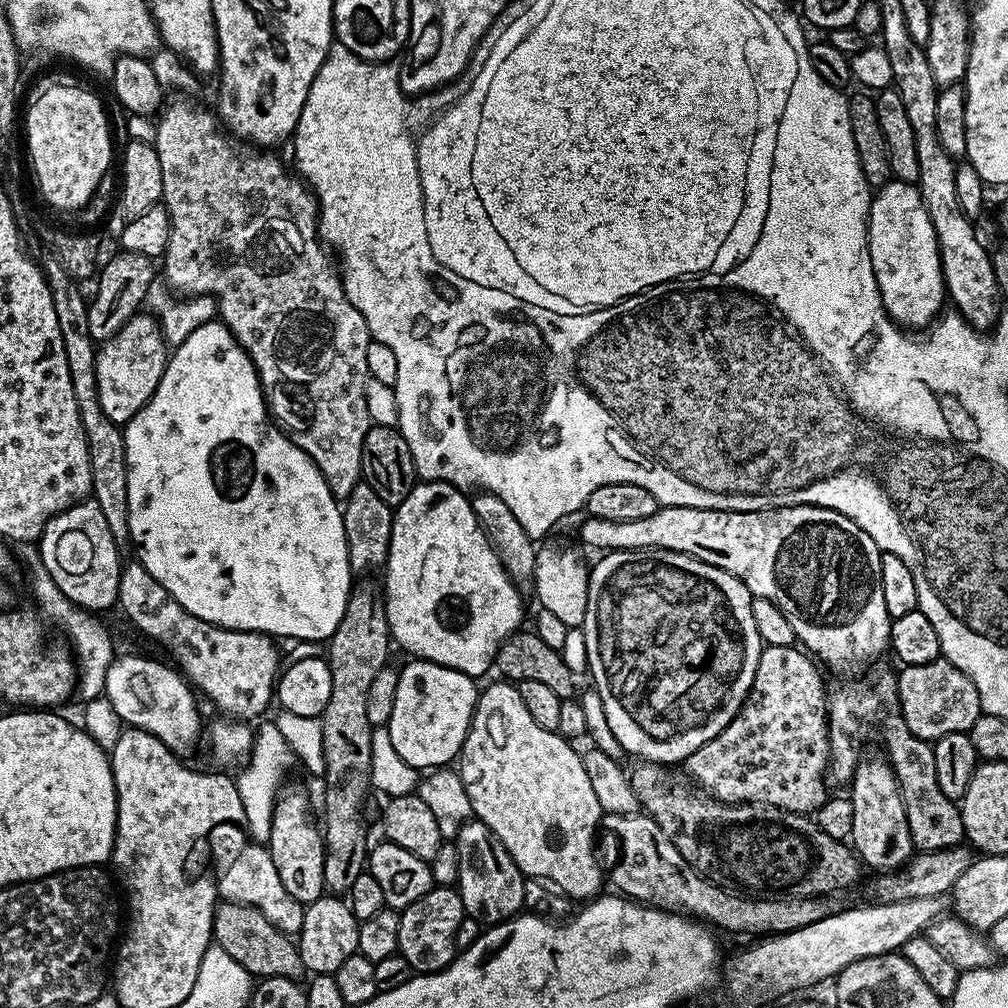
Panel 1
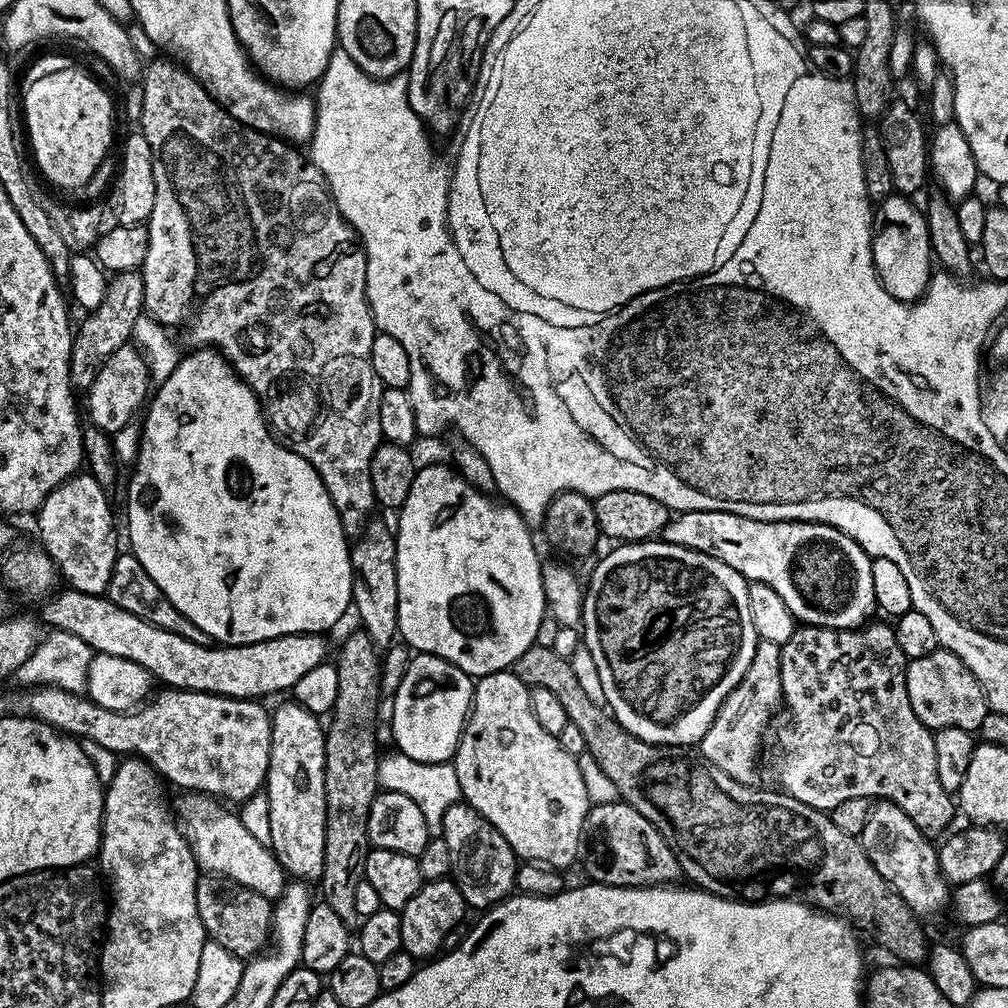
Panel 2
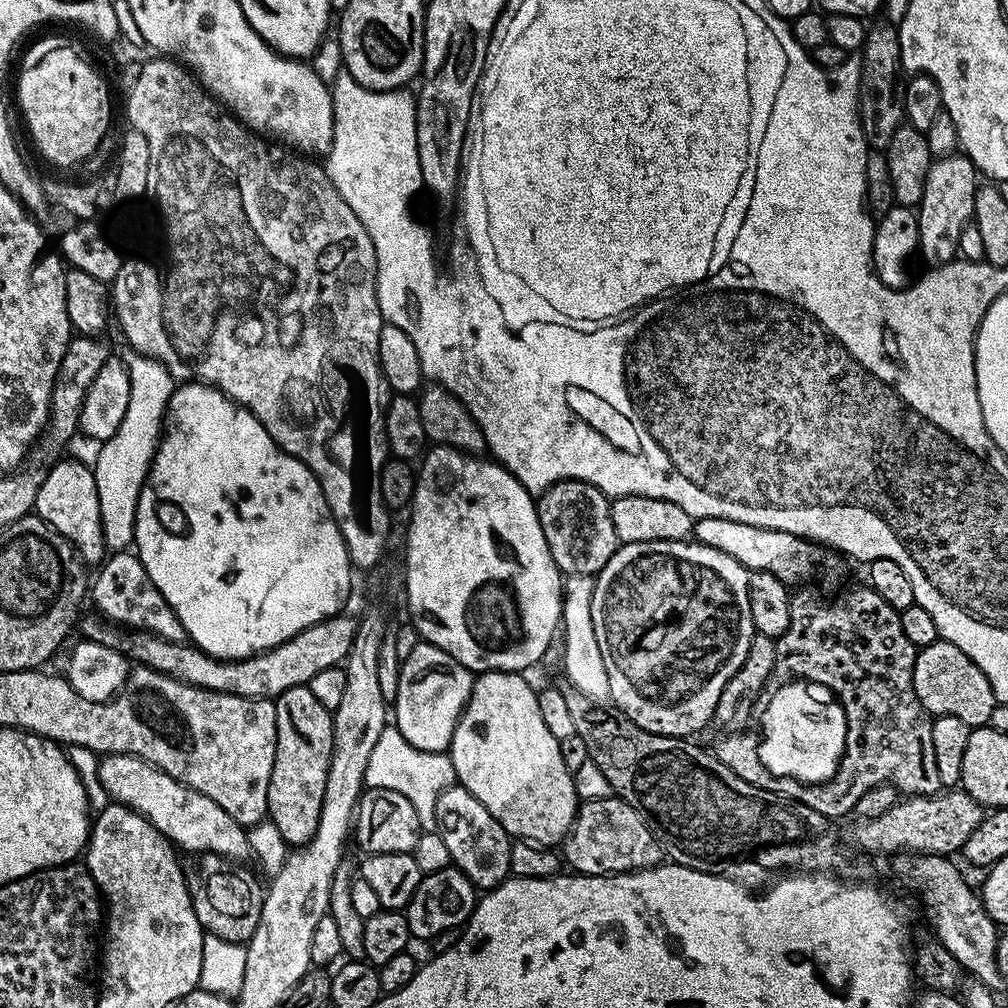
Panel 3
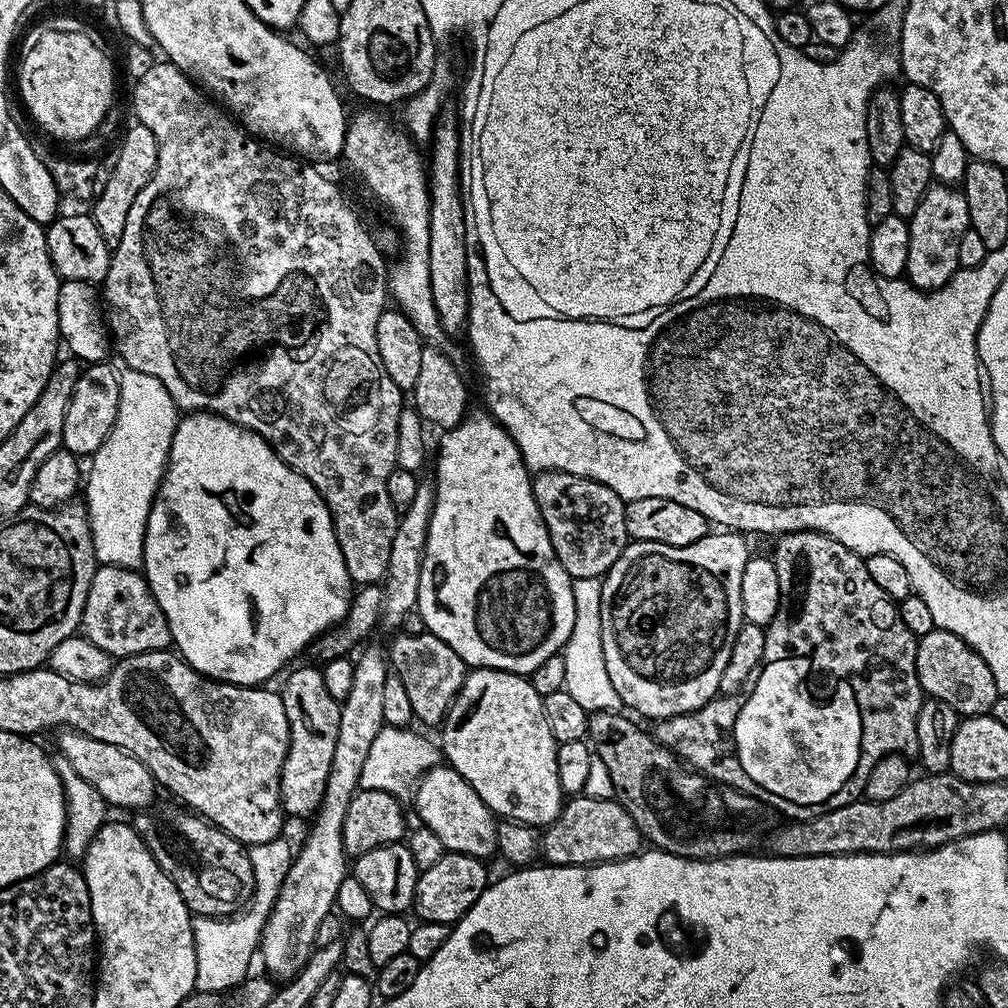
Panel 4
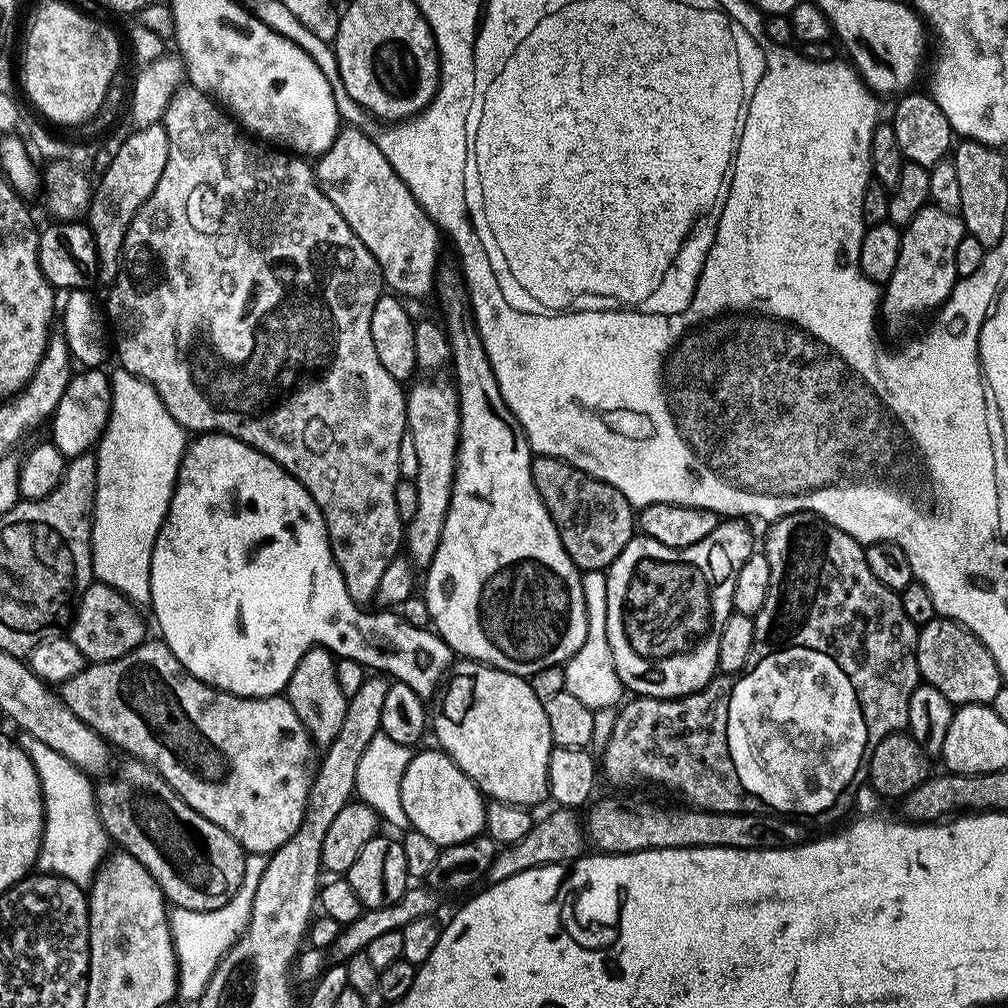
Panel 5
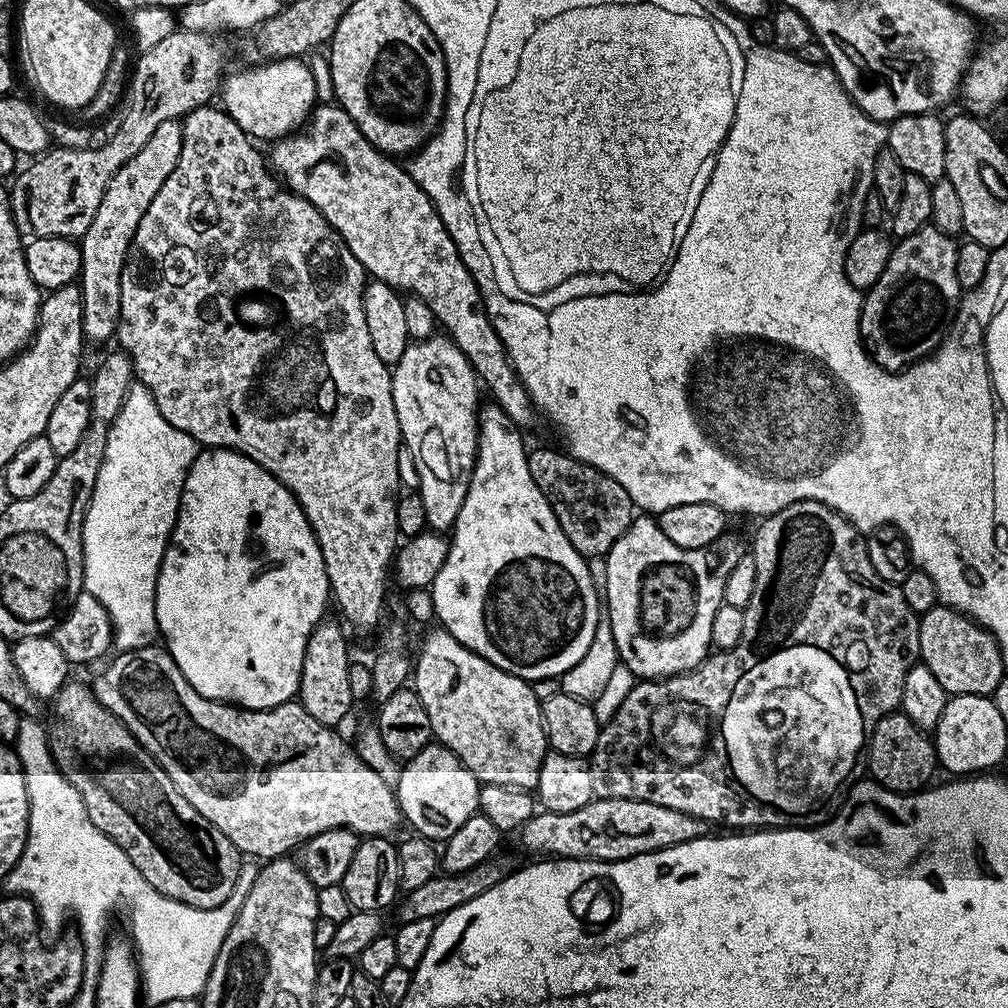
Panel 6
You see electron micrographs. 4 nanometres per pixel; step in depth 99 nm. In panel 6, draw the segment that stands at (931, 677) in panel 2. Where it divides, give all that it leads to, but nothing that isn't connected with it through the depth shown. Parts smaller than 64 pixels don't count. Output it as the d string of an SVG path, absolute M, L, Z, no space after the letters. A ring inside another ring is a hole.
M943 606L931 608L920 616L920 660L928 667L930 674L938 678L942 690L946 690L949 697L962 694L992 696L1006 675L1006 668L1004 668L1006 657L1000 653L1000 644L992 637L992 633L976 623L972 617Z

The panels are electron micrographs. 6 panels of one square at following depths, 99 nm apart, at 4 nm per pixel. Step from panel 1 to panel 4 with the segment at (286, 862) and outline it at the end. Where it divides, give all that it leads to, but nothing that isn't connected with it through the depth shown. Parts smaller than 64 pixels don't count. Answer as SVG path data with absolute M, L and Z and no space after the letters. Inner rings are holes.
M319 667L295 668L283 677L284 688L279 689L282 706L286 706L286 722L290 722L290 746L280 775L280 807L289 817L311 817L320 807L330 778L334 746L338 742L341 701L330 698Z

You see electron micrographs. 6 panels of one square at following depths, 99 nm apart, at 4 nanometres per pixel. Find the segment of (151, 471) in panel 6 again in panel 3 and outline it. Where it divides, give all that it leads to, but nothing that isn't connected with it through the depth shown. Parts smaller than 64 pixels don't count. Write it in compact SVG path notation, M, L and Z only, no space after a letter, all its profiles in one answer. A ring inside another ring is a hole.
M125 347L123 351L122 359L130 374L130 403L126 405L122 426L118 426L112 437L99 445L100 453L94 463L104 542L112 550L127 549L136 539L138 494L160 443L164 411L168 408L173 390L178 387L164 363L155 356L143 356L130 347Z

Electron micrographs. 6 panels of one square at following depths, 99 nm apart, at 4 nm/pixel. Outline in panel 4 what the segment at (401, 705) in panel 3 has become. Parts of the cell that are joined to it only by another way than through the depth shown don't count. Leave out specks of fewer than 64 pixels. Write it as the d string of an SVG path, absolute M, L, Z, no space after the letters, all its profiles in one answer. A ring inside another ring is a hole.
M429 631L420 636L401 635L400 640L387 649L386 655L391 667L402 678L402 686L406 686L406 694L410 694L410 706L414 706L414 717L424 724L439 725L448 714L448 707L460 693L464 685L466 665L462 657L454 654L446 642Z

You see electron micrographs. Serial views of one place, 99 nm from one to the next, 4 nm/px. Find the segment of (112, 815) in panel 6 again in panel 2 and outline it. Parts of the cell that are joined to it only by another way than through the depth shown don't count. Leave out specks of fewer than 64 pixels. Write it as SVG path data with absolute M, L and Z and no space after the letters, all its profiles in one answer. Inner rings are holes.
M204 874L201 877L195 881L194 895L205 937L241 958L261 955L270 944L273 901L224 876Z

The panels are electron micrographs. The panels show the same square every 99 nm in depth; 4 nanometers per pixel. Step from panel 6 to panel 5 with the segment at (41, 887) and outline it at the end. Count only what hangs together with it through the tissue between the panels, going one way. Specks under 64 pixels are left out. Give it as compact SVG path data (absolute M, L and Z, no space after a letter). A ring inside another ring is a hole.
M20 732L18 736L20 749L30 758L34 770L38 774L40 793L44 795L44 833L40 843L40 853L35 862L35 867L41 873L70 878L81 886L91 885L93 876L96 875L100 865L104 863L110 852L110 837L104 831L104 823L96 809L96 790L88 773L82 771L70 758L62 758L58 750L50 750L46 742L38 742L30 734ZM248 854L244 857L244 877L242 886L226 902L226 906L218 906L218 910L199 912L185 908L172 908L168 925L172 931L172 941L176 951L178 965L178 996L182 1001L195 1002L206 990L218 962L230 950L233 942L246 930L250 922L250 910L254 906L254 894L258 891L258 882L262 882L262 872L268 865L268 856L264 854Z

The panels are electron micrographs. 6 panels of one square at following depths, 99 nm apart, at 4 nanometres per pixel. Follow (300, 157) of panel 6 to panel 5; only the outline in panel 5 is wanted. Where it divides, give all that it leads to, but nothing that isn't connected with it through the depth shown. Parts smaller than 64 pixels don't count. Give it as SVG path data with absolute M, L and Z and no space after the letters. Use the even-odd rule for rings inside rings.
M341 127L340 131L336 133L330 150L323 152L315 161L314 171L316 182L326 194L326 198L330 198L330 202L334 202L338 214L342 214L342 218L348 223L350 230L354 230L354 234L358 234L362 246L366 246L366 250L370 250L370 254L374 254L384 275L385 285L393 293L404 298L413 296L414 299L420 300L423 296L431 297L436 287L438 265L441 263L441 261L439 262L441 229L437 228L436 222L429 218L426 210L422 210L422 206L416 201L414 194L410 194L406 182L402 178L398 178L394 166L390 166L390 162L386 162L386 154L382 154L382 150L378 150L375 142L361 128Z

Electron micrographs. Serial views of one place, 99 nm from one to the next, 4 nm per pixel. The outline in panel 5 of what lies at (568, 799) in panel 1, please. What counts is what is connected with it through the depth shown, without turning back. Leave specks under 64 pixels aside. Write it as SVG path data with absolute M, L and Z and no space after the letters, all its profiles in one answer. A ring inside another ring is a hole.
M467 658L453 663L447 680L440 705L430 712L430 728L436 731L440 743L437 745L488 800L525 806L547 801L548 759L554 745L544 701L536 697L528 685L531 683L523 676Z

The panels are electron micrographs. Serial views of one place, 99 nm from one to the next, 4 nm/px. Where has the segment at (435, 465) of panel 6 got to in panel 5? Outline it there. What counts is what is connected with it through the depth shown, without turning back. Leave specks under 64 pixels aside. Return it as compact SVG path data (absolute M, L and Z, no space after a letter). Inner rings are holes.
M424 378L421 384L413 383L407 389L408 398L408 430L406 435L414 438L414 450L418 453L418 474L415 482L418 486L418 510L414 518L406 522L403 547L407 559L412 561L412 567L417 570L427 570L434 554L438 550L438 542L442 542L442 526L446 526L446 510L450 510L450 494L456 473L456 451L460 445L460 403L456 393L455 383L440 378Z

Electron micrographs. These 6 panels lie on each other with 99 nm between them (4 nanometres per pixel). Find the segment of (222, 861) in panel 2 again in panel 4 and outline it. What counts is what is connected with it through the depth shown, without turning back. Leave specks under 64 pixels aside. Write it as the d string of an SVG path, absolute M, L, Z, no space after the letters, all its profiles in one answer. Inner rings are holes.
M64 730L59 736L59 755L65 756L72 769L82 774L82 778L86 778L86 782L90 782L90 786L94 786L98 794L102 794L105 804L113 809L143 810L155 801L152 799L155 798L156 792L158 793L157 782L150 770L146 770L146 766L138 762L138 758L118 746L110 746L110 742L98 742L98 738L84 736L81 732Z

